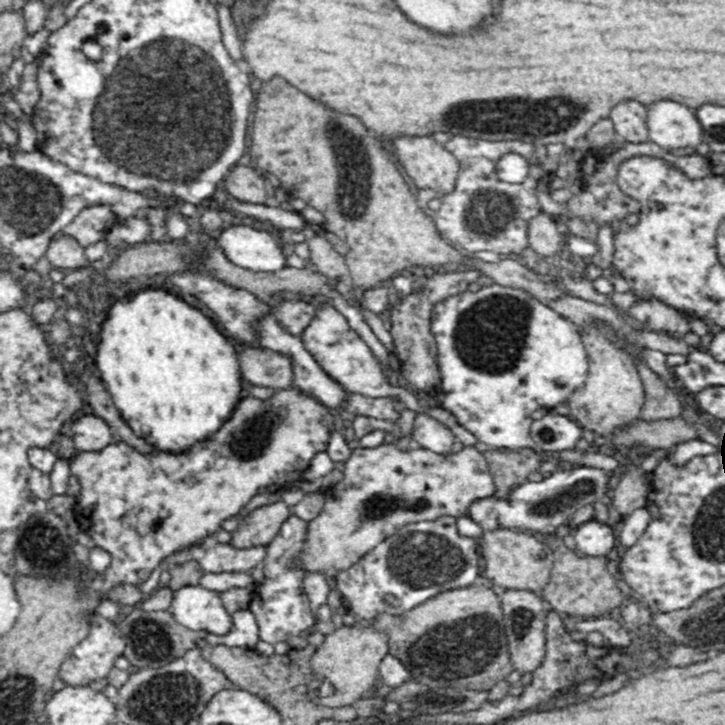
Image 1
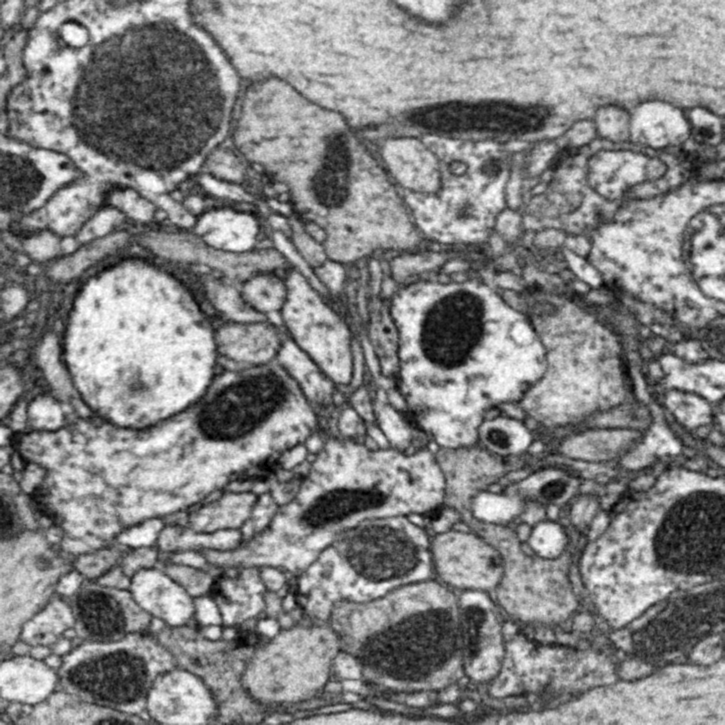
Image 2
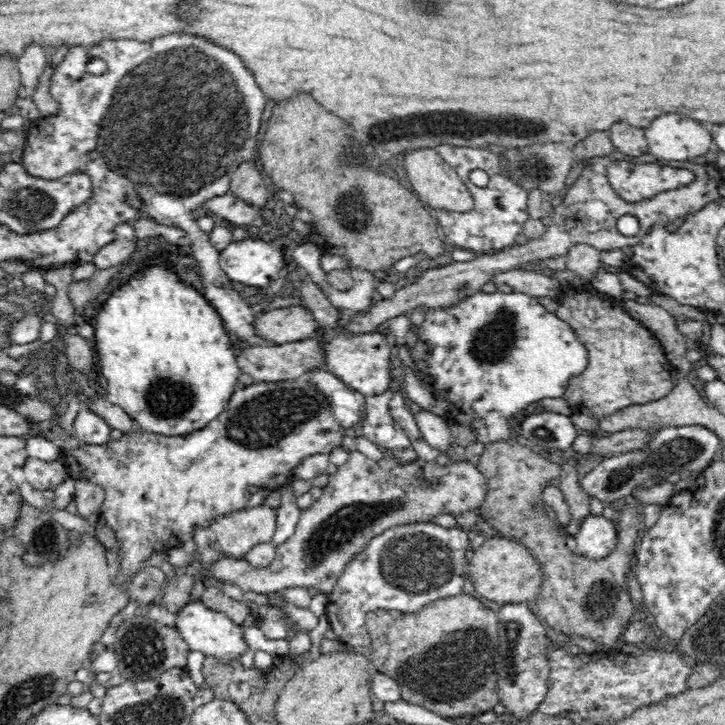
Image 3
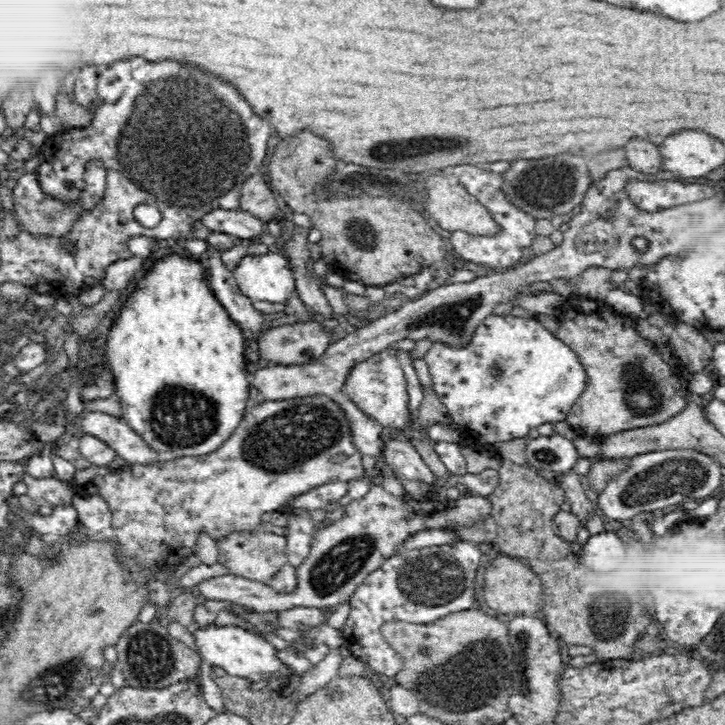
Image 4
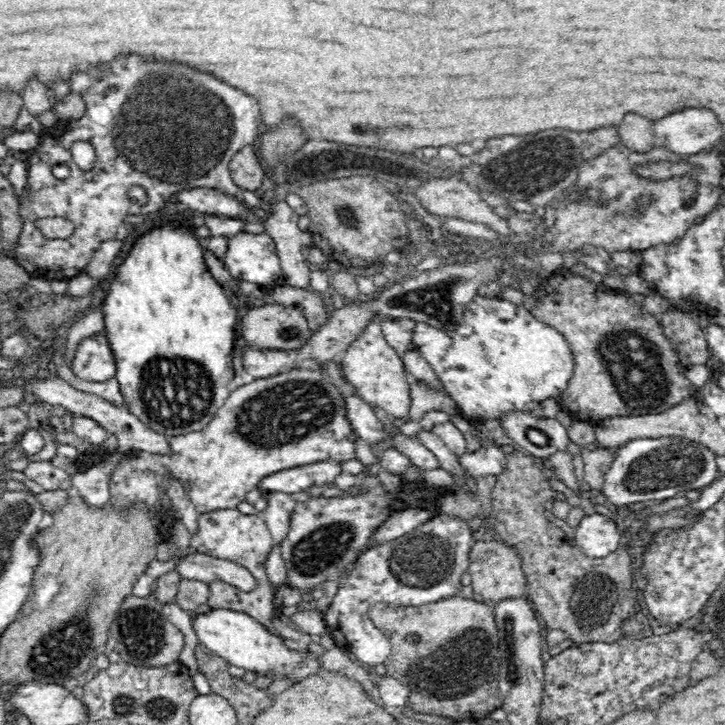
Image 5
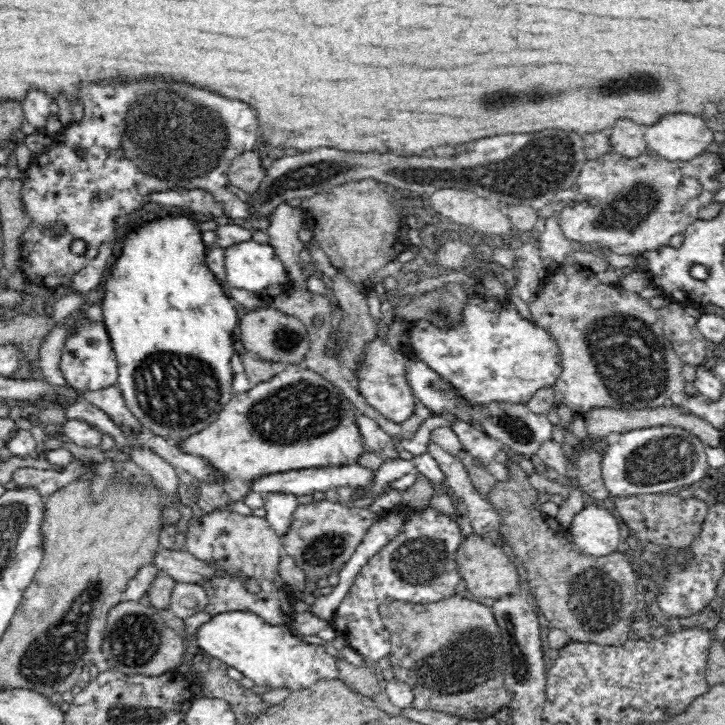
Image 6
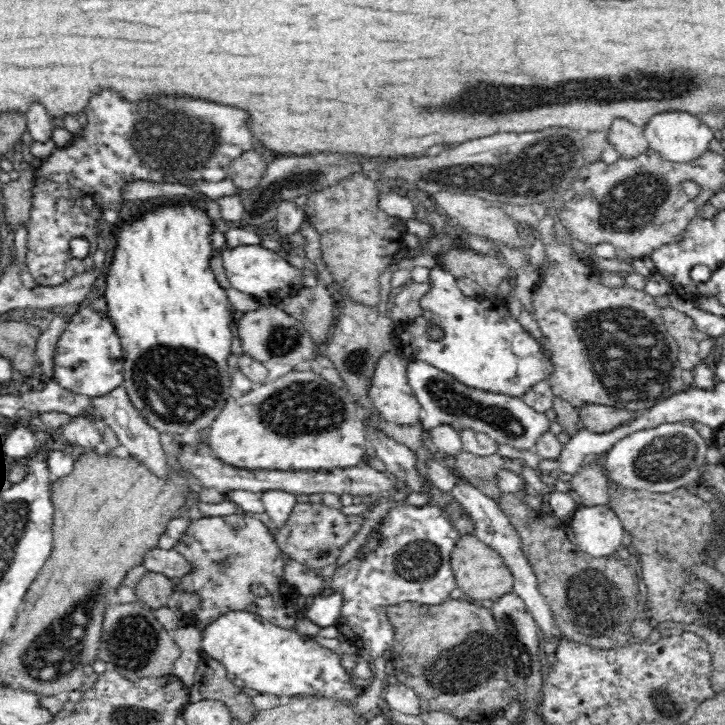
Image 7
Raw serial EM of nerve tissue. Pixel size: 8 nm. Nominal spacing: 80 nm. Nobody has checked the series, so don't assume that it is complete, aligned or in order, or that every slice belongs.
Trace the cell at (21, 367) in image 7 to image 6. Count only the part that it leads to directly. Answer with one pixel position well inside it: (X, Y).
(26, 332)

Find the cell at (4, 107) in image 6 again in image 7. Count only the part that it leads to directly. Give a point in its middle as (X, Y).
(8, 131)

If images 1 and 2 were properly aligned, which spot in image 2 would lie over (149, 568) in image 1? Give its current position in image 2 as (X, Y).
(103, 546)

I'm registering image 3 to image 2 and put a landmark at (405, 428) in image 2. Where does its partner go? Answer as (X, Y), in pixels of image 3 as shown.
(444, 429)

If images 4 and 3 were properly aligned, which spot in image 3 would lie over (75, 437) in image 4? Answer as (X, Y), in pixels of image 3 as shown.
(68, 414)

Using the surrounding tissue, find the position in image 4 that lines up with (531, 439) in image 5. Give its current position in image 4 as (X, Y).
(534, 456)

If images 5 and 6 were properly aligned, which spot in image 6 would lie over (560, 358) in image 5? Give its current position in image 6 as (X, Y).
(555, 356)

